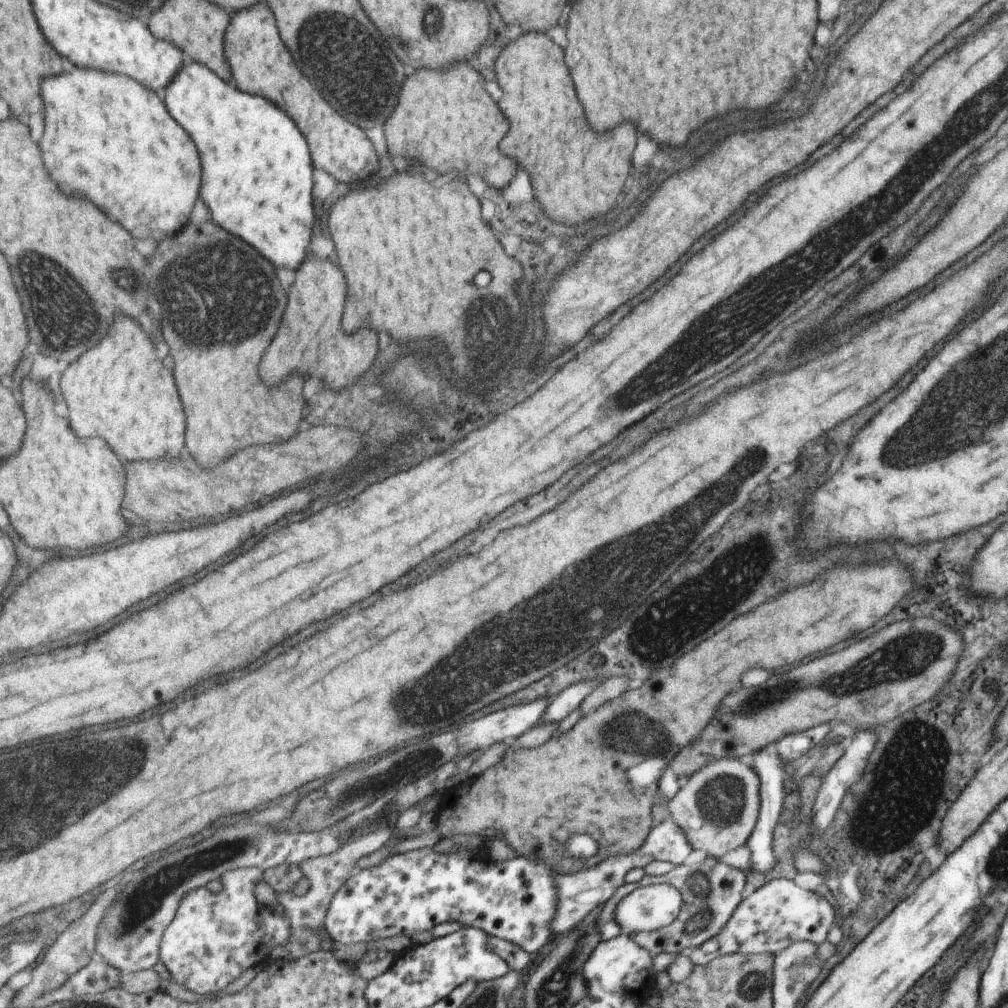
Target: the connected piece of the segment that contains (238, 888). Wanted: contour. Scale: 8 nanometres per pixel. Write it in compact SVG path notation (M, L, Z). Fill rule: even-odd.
M255 867L237 868L236 870L230 870L230 872L223 877L225 889L222 892L216 893L212 892L212 890L208 890L208 888L201 887L186 894L175 922L167 931L161 950L161 960L165 963L169 972L172 974L173 979L175 979L180 985L184 986L186 991L192 991L194 993L206 995L207 997L218 994L219 992L226 990L228 986L232 986L232 984L234 984L244 972L248 972L250 968L254 968L254 966L260 964L262 960L273 958L274 950L276 950L278 946L286 946L286 942L290 940L290 936L292 936L292 918L290 918L287 912L280 914L278 910L274 910L274 908L270 908L270 906L258 902L258 898L256 898L256 884L264 878L264 874L264 870Z

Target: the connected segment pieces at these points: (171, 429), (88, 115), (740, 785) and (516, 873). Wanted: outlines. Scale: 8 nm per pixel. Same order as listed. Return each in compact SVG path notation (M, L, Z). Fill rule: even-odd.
M120 316L110 336L96 348L90 350L68 374L64 376L64 396L70 404L72 429L81 438L106 438L124 462L139 460L162 460L180 458L187 446L188 418L180 396L175 370L168 370L158 356L158 348L130 318Z
M68 65L68 72L63 75L47 79L43 83L43 95L47 104L47 112L45 120L47 129L44 139L40 142L43 148L45 162L48 162L48 170L52 174L52 178L60 184L60 188L66 194L74 194L76 198L92 198L98 208L102 208L112 220L124 224L127 230L136 238L154 238L155 241L162 242L174 234L178 234L182 228L186 228L192 222L192 214L200 202L200 192L202 192L202 180L204 180L204 168L202 168L202 156L200 150L196 146L196 142L192 140L192 136L186 131L172 112L168 110L167 102L163 102L155 90L146 88L144 84L140 84L138 80L134 80L134 76L118 72L104 72L98 69L87 69L86 67L72 67Z
M739 759L712 761L690 777L667 804L669 819L687 835L694 850L704 850L708 860L718 860L730 850L748 846L760 816L759 775Z
M433 847L393 854L379 864L359 869L336 894L325 926L330 939L342 944L360 944L393 936L412 937L432 930L445 922L459 922L463 927L484 930L489 937L498 937L516 944L529 954L544 952L553 943L552 918L559 909L560 890L556 886L556 870L545 866L540 858L517 855L495 862L484 847L476 850L461 848L458 853L438 854Z

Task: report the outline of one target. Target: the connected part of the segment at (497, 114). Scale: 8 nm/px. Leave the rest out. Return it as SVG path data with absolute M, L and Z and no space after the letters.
M466 60L454 62L446 70L426 70L408 76L404 98L400 98L400 110L396 110L396 114L391 115L392 120L388 118L388 126L384 126L388 154L404 156L412 164L420 162L420 166L428 166L428 170L439 173L458 170L465 177L464 170L476 170L488 186L502 194L519 168L514 158L498 148L508 133L509 123L484 88L482 74Z

